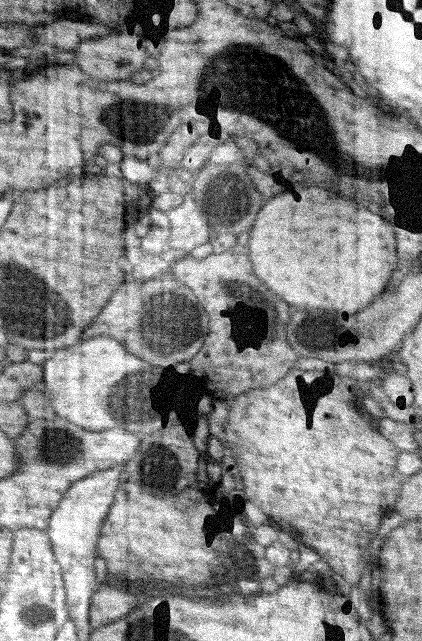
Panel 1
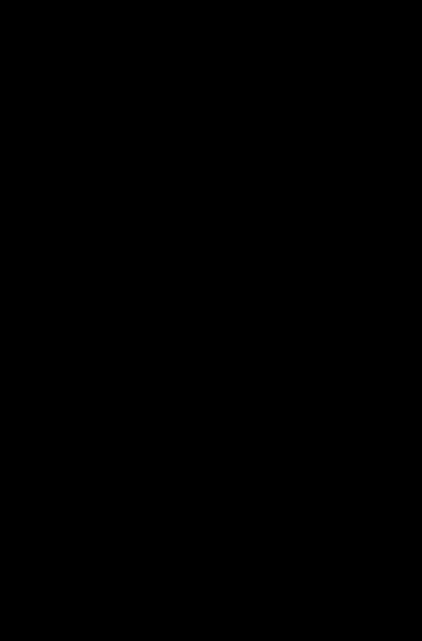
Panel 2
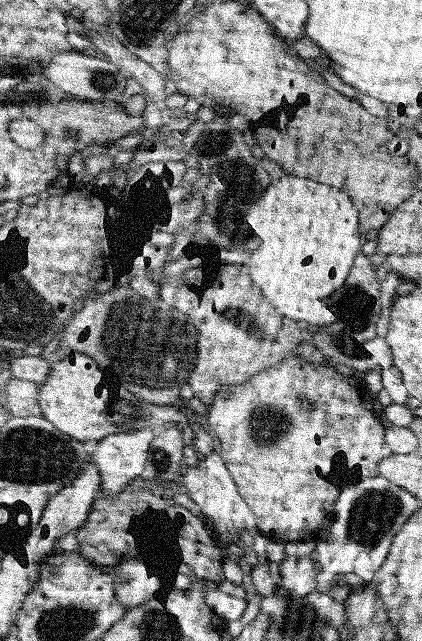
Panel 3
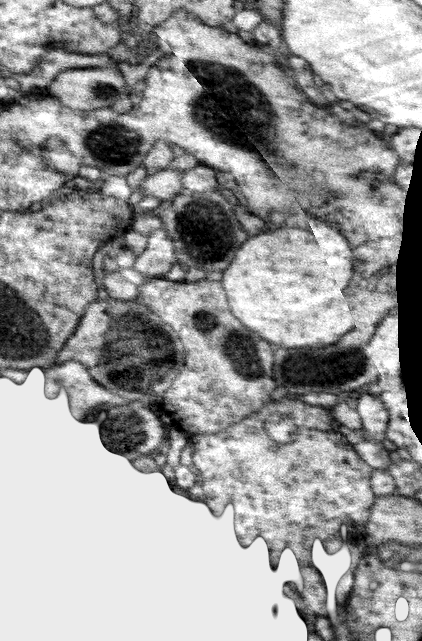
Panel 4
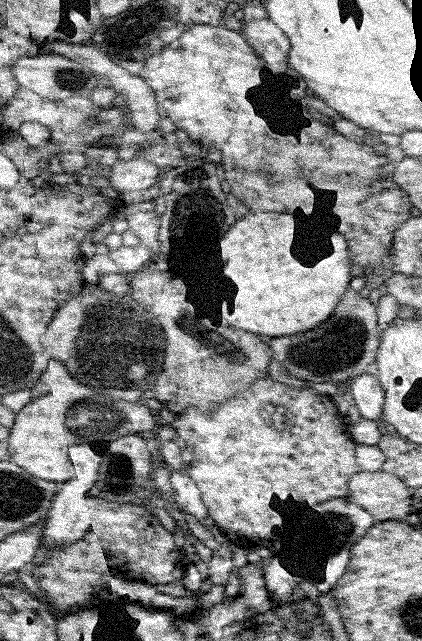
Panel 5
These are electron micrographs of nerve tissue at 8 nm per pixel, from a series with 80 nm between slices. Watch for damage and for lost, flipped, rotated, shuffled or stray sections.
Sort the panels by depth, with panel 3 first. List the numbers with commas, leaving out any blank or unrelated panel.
3, 5, 4, 1

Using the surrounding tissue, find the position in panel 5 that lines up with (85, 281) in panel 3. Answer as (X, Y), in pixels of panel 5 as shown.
(56, 284)

